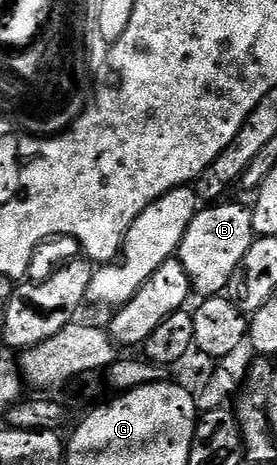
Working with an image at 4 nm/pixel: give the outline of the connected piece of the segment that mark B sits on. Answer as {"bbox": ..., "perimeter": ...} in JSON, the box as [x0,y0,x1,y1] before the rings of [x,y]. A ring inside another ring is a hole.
{"bbox":[179,200,257,299],"perimeter":[[[220,200],[200,208],[193,216],[189,228],[185,228],[185,236],[179,245],[179,263],[189,276],[192,291],[199,294],[200,299],[214,298],[226,291],[230,277],[257,239],[253,228],[252,207],[227,201]]]}

